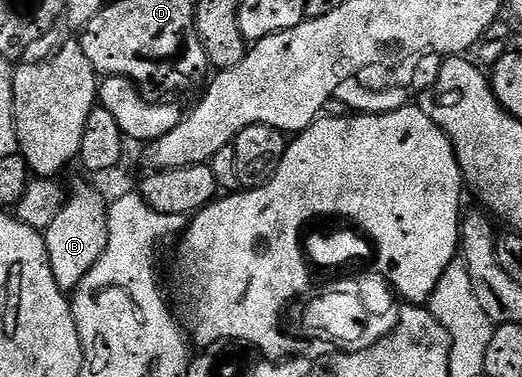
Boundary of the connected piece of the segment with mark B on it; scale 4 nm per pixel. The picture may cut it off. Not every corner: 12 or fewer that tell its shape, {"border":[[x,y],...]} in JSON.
{"border":[[90,185],[44,231],[52,275],[74,290],[108,247],[107,198]]}

